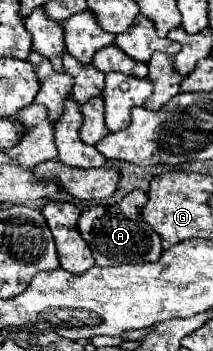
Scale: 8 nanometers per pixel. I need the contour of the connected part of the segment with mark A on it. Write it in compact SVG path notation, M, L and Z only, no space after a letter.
M132 190L120 202L112 206L94 204L80 214L78 230L82 232L84 240L88 242L92 256L98 266L116 266L116 264L144 264L156 262L162 254L162 240L152 230L150 224L142 218L142 206L146 204L148 196L142 190Z

